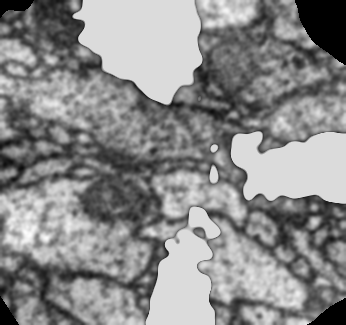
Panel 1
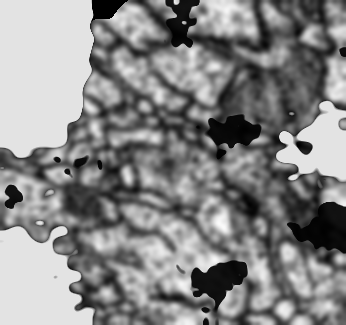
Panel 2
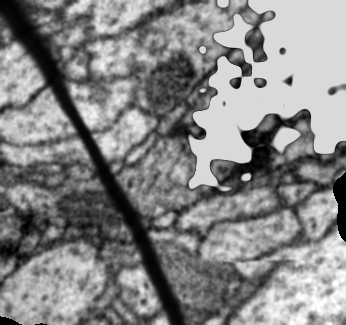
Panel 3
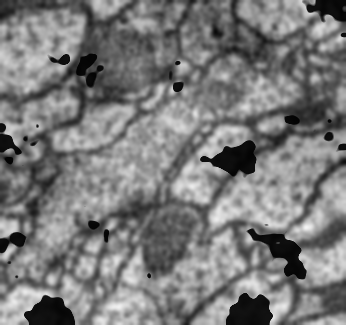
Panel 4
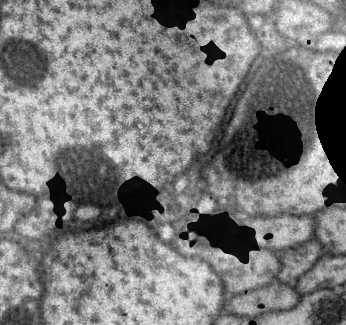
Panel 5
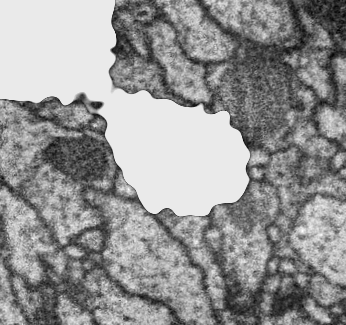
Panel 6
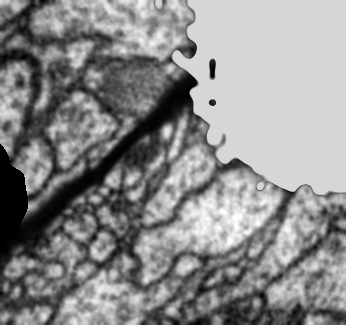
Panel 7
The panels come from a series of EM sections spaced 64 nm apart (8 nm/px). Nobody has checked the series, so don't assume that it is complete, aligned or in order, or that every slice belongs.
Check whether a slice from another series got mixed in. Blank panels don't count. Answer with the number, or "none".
5

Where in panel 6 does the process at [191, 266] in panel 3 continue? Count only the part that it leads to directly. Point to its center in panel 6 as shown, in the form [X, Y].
[255, 98]

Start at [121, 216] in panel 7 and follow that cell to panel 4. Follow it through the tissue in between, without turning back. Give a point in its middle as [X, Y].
[118, 249]

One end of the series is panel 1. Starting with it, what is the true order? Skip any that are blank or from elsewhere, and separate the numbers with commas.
1, 4, 6, 3, 2, 7

